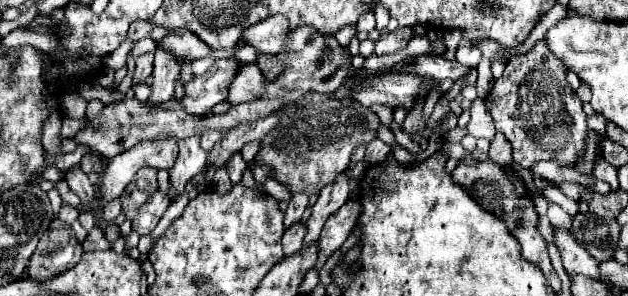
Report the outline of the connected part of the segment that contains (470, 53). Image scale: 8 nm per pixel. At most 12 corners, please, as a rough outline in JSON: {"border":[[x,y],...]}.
{"border":[[461,39],[457,61],[477,67],[481,51],[469,39]]}

